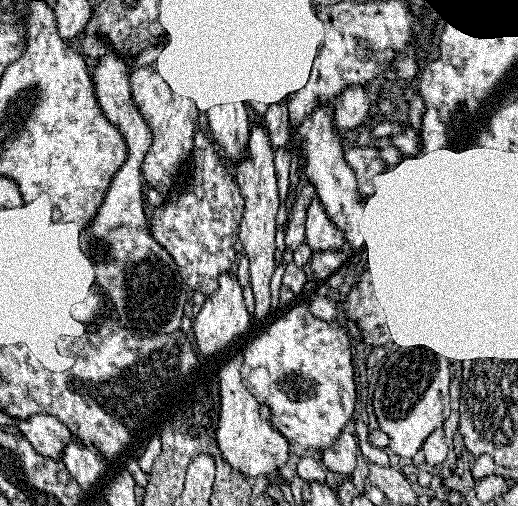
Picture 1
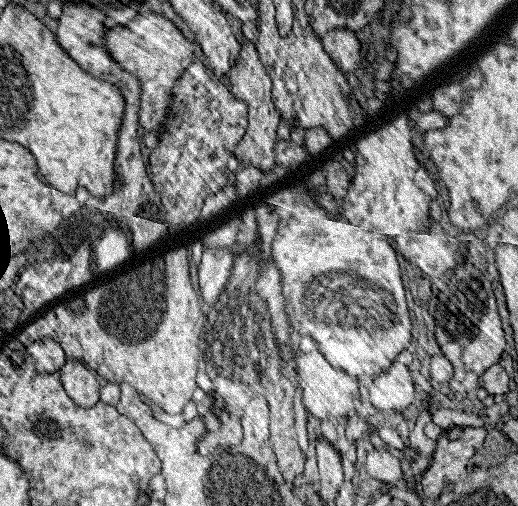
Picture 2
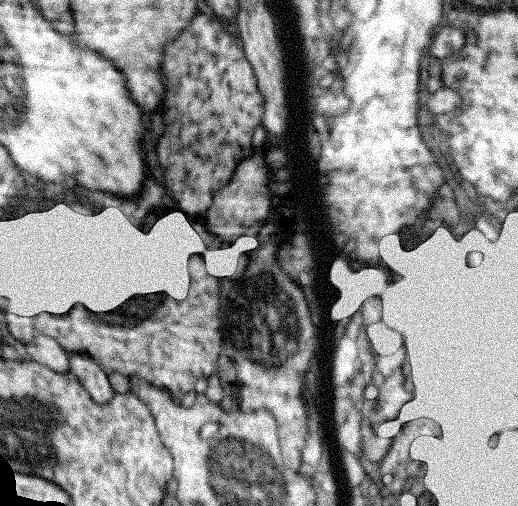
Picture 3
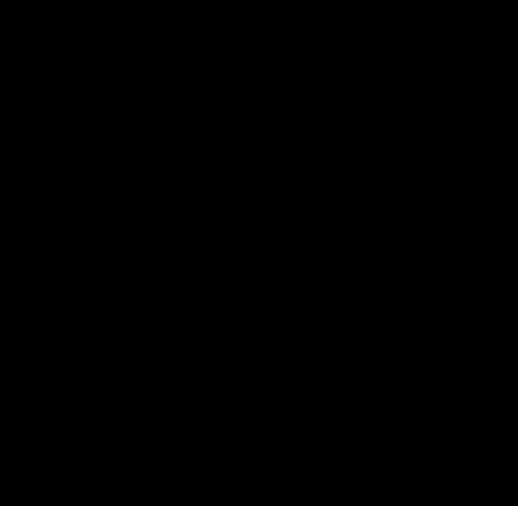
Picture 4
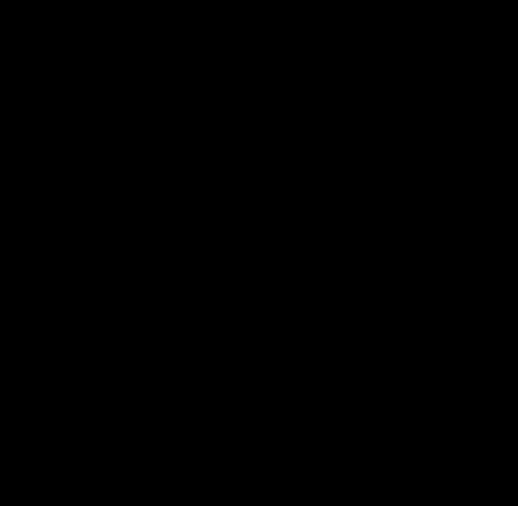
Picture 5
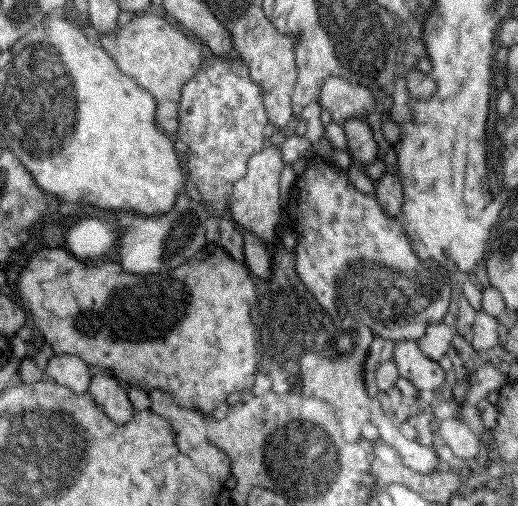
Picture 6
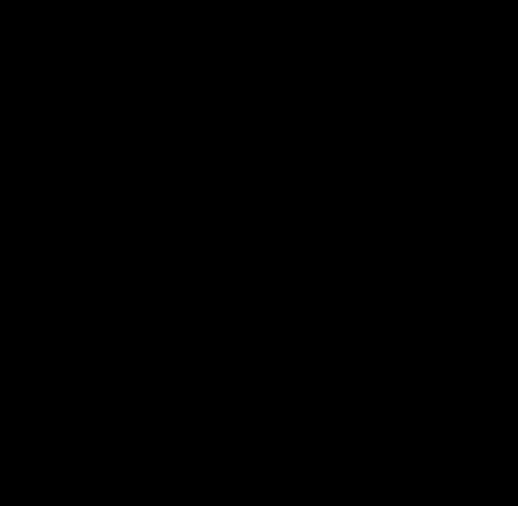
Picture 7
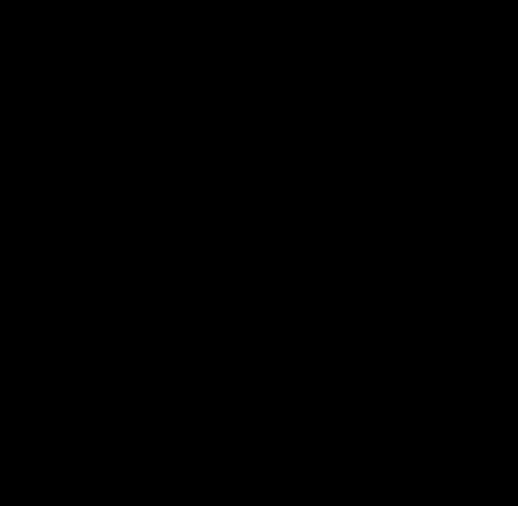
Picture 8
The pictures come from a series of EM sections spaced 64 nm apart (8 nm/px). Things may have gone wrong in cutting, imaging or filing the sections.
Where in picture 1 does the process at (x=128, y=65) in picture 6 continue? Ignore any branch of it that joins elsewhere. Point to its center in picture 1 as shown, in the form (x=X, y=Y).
(x=171, y=108)

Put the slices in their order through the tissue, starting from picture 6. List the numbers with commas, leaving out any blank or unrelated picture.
6, 3, 2, 1

